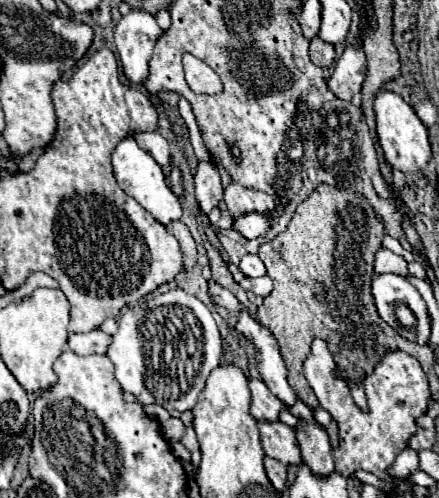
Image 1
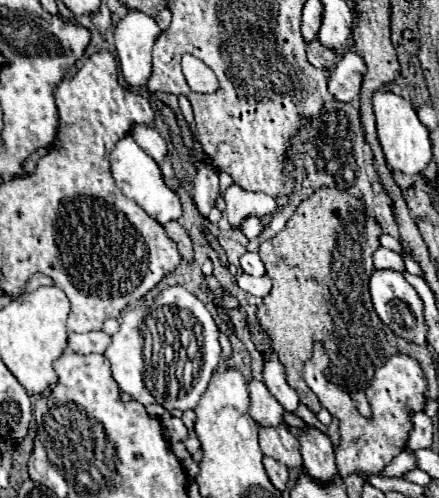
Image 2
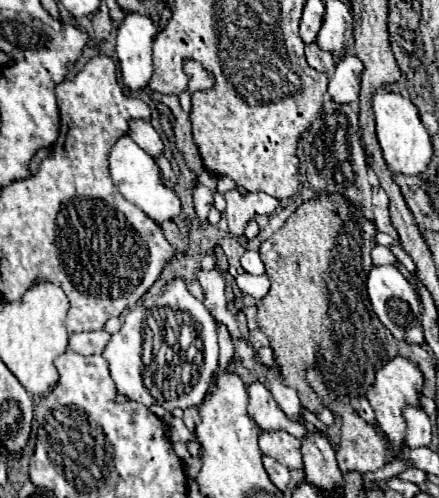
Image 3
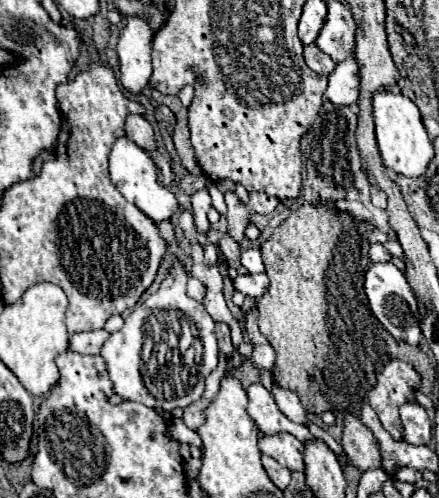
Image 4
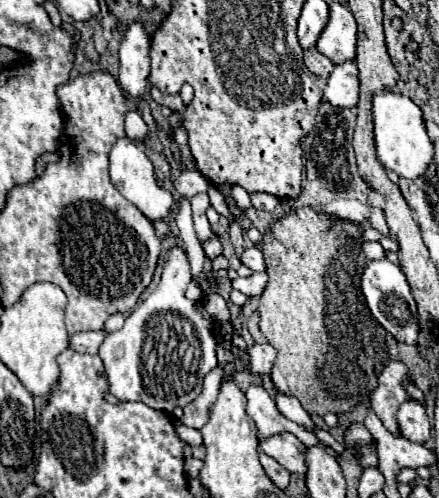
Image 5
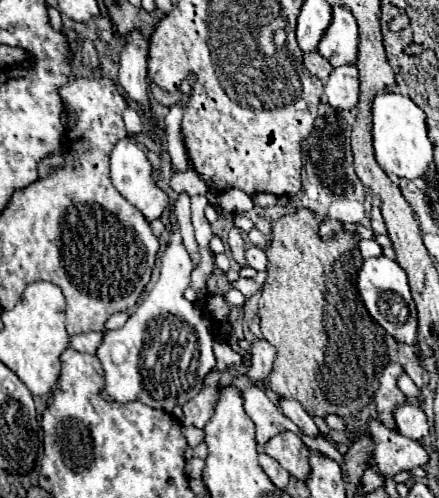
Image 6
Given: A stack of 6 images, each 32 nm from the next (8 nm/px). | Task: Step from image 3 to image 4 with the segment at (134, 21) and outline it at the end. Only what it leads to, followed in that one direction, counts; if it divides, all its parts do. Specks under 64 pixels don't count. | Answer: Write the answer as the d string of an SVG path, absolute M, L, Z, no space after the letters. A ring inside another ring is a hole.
M126 18L118 40L120 58L120 82L130 94L140 94L146 90L152 74L152 36L144 18Z

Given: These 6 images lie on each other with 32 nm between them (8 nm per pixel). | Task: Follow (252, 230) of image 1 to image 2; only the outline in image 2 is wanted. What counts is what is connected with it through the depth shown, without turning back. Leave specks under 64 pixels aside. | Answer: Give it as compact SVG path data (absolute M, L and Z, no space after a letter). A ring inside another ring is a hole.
M252 216L252 218L248 218L248 220L244 220L244 224L242 224L242 234L248 238L248 240L252 240L252 238L256 238L260 232L262 232L262 224L260 224L260 220L256 218L256 216Z

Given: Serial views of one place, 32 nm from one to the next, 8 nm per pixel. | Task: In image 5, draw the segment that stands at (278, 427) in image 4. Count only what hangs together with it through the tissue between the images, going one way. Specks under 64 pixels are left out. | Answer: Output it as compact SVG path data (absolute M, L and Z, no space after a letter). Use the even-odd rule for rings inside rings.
M252 384L246 390L246 400L248 400L246 414L256 422L260 442L274 436L274 434L280 434L280 432L292 432L300 442L306 444L306 448L320 445L330 455L339 459L340 455L327 444L318 440L314 434L304 432L304 428L300 428L298 424L292 424L292 420L288 420L284 414L280 414L280 410L276 408L276 402L268 396L268 392L262 386Z

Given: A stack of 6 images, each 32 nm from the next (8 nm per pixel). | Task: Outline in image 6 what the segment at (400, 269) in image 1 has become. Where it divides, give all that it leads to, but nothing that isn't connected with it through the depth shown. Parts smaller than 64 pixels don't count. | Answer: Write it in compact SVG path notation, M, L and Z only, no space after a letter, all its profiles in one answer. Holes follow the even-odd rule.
M360 240L360 242L358 242L358 248L360 248L362 258L382 256L382 248L380 248L380 244L378 244L378 242L374 242L374 240Z

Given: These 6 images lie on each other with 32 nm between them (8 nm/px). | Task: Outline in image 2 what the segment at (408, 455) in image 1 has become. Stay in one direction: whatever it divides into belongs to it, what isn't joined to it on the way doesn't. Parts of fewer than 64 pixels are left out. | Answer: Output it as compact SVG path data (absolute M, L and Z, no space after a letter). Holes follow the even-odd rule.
M402 452L378 476L394 476L394 474L402 476L404 472L414 470L414 468L416 468L416 460L412 460L412 456L408 456L408 452Z

